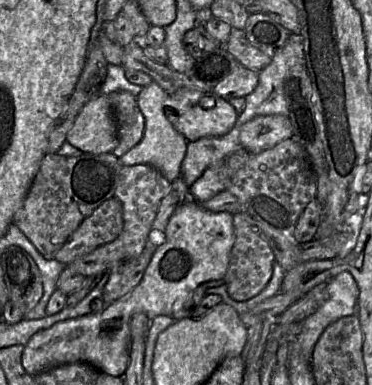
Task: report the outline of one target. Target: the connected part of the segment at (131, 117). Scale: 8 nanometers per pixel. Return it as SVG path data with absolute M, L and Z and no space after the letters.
M116 91L103 96L109 98L117 125L118 145L112 152L116 157L120 158L142 139L145 131L145 119L138 106L137 97L130 92Z

